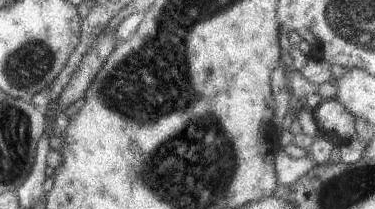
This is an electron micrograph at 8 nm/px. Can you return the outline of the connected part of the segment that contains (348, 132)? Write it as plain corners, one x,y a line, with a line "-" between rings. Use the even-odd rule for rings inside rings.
336,98
314,100
314,120
318,124
318,130
332,132
338,144
350,142
356,138
356,132
354,132
356,118

